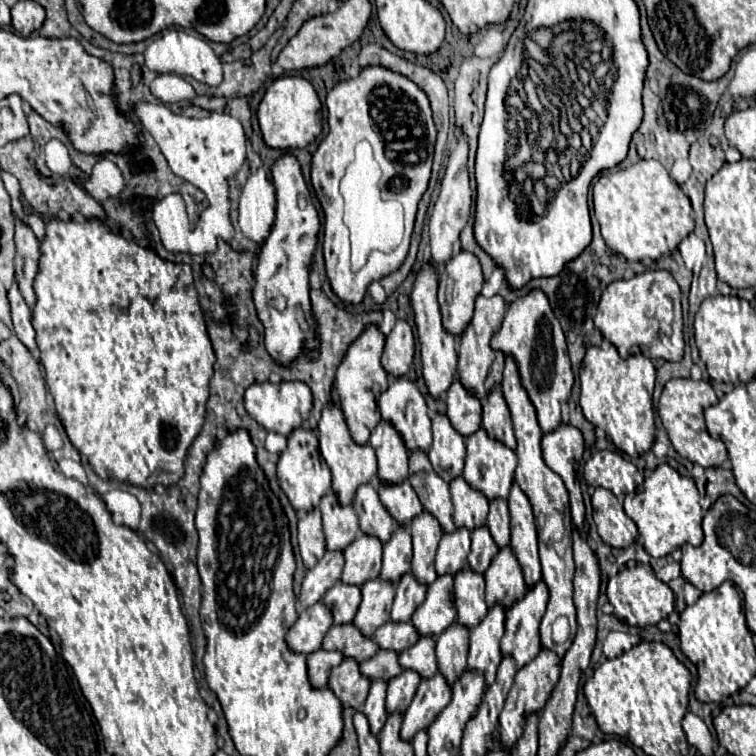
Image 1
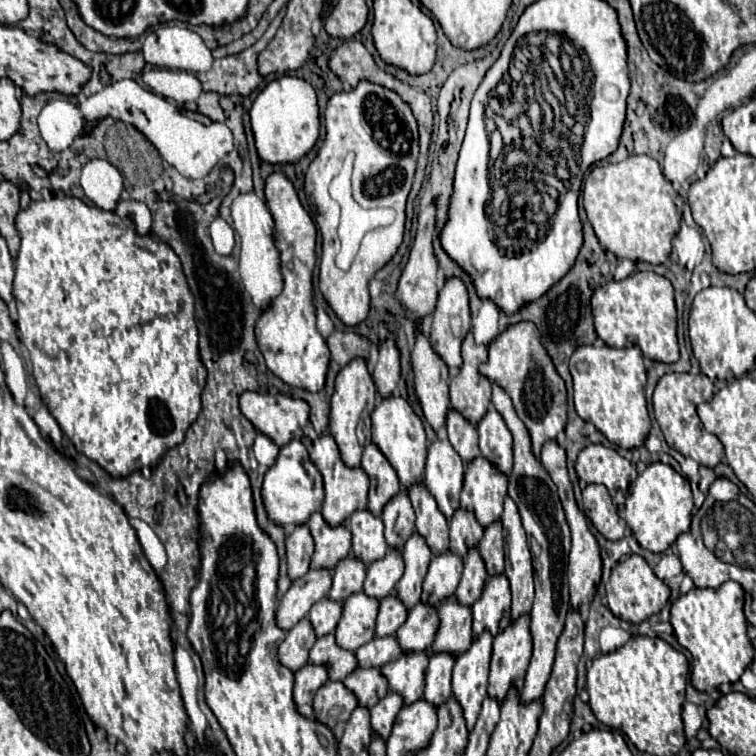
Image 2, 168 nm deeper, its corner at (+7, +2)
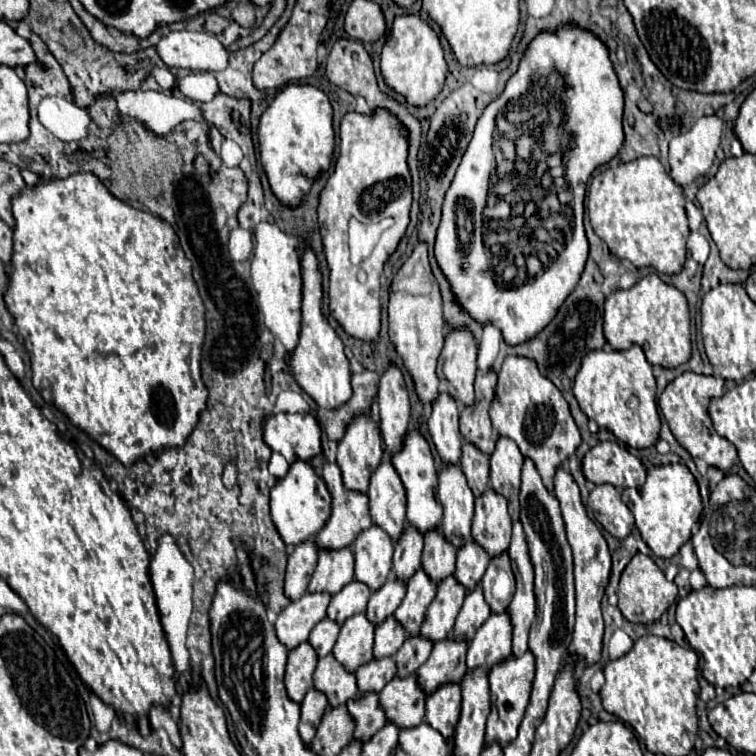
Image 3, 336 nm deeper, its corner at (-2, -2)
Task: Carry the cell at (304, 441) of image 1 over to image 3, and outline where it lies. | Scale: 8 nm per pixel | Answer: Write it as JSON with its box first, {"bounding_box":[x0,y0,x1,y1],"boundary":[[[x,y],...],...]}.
{"bounding_box":[271,460,331,544],"boundary":[[[295,460],[287,472],[287,476],[279,478],[277,484],[271,488],[271,518],[281,534],[285,544],[299,544],[309,540],[313,534],[317,534],[331,514],[331,494],[323,482],[313,470],[313,466],[305,460]]]}

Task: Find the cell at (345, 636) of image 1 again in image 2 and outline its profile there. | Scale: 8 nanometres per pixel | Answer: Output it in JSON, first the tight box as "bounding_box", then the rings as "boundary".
{"bounding_box":[310,634,358,682],"boundary":[[[332,634],[316,640],[314,648],[310,650],[310,662],[318,666],[326,666],[328,680],[332,682],[342,682],[358,666],[354,654],[348,650],[342,650],[334,642]]]}

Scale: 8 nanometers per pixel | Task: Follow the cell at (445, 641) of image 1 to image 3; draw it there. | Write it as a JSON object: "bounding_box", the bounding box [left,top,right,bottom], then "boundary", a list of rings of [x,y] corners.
{"bounding_box":[425,682,461,740],"boundary":[[[455,682],[441,684],[427,698],[425,720],[435,730],[439,730],[447,740],[455,732],[459,720],[459,706],[461,706],[461,686]]]}

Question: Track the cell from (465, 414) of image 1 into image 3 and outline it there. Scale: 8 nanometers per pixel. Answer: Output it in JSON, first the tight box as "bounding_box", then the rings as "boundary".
{"bounding_box":[459,442,489,496],"boundary":[[[463,442],[463,454],[459,460],[467,482],[475,496],[481,496],[489,488],[489,456],[483,454],[475,444]]]}

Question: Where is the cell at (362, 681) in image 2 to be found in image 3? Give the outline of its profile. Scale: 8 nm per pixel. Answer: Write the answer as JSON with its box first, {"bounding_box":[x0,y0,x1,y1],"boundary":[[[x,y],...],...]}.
{"bounding_box":[347,692,387,742],"boundary":[[[367,692],[367,694],[357,696],[355,700],[347,702],[347,708],[349,708],[349,714],[357,722],[355,738],[361,742],[367,742],[387,722],[387,718],[383,718],[383,706],[379,706],[377,692]]]}

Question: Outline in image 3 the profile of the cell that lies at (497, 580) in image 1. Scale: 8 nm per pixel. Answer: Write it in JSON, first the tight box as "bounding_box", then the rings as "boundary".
{"bounding_box":[467,612,511,670],"boundary":[[[505,612],[491,614],[487,622],[473,636],[467,650],[467,666],[473,670],[475,666],[487,666],[501,662],[511,654],[511,616]]]}

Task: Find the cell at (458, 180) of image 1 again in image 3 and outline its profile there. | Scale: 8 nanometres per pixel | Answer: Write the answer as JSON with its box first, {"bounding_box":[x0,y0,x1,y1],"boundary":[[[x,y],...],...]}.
{"bounding_box":[389,242,445,402],"boundary":[[[421,242],[415,246],[409,260],[395,274],[391,284],[389,300],[389,334],[399,356],[403,358],[405,368],[413,376],[417,394],[423,402],[433,402],[439,392],[439,378],[435,374],[437,358],[443,348],[445,338],[445,318],[443,318],[443,300],[439,284],[431,272],[427,244]]]}

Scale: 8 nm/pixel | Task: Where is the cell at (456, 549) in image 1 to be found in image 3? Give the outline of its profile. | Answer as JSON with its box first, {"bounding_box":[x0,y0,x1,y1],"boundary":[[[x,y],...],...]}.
{"bounding_box":[421,574,467,642],"boundary":[[[453,574],[443,578],[443,582],[439,582],[435,600],[427,608],[421,634],[433,642],[447,638],[449,632],[453,630],[465,594],[467,594],[465,586],[459,584]]]}

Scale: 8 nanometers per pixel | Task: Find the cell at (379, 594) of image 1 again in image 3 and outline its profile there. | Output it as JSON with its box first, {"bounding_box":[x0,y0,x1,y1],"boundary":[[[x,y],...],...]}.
{"bounding_box":[333,612,377,672],"boundary":[[[365,612],[353,614],[351,618],[347,618],[347,622],[341,624],[333,654],[347,670],[353,672],[373,658],[375,628],[377,624],[371,622]]]}

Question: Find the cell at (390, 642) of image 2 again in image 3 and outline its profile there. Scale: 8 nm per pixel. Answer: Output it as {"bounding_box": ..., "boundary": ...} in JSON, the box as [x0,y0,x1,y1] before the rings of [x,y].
{"bounding_box":[355,658,397,692],"boundary":[[[379,658],[379,660],[371,660],[363,666],[359,666],[359,670],[355,672],[357,676],[357,686],[361,692],[379,692],[383,690],[383,686],[397,674],[397,666],[393,658]]]}

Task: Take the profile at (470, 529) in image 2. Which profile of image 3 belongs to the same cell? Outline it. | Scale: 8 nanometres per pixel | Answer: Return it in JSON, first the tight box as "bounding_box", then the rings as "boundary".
{"bounding_box":[455,538,491,590],"boundary":[[[473,538],[467,540],[457,554],[457,570],[455,570],[455,578],[467,588],[471,590],[481,576],[487,570],[491,556],[487,554],[487,550],[483,550],[483,546],[479,546]]]}

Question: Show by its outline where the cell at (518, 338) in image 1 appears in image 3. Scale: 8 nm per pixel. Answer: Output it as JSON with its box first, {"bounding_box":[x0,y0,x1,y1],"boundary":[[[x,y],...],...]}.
{"bounding_box":[491,356,581,490],"boundary":[[[507,356],[503,368],[499,372],[497,392],[491,404],[491,422],[493,428],[511,440],[517,442],[523,456],[529,456],[543,484],[553,490],[553,474],[555,470],[577,450],[581,444],[579,428],[571,416],[569,404],[563,398],[561,390],[539,372],[535,360],[527,356]]]}

